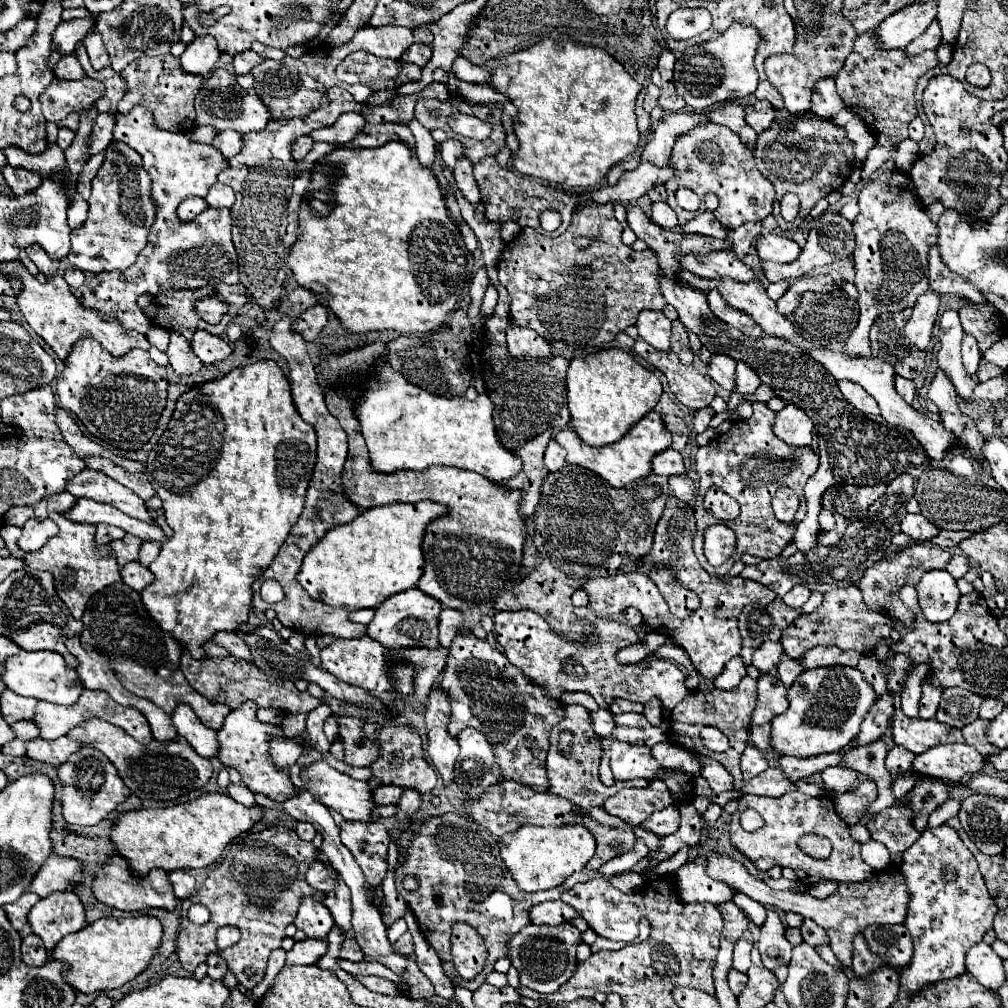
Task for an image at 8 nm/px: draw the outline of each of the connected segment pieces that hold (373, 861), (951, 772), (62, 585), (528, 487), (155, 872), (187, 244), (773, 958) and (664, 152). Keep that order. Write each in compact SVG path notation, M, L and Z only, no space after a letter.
M346 821L342 827L342 843L352 851L362 867L366 882L380 884L386 875L386 855L390 835L380 821Z
M966 743L936 745L926 753L916 755L912 767L928 777L936 777L944 781L962 781L964 777L982 771L984 757Z
M50 513L50 519L56 521L56 525L60 527L60 533L50 537L42 549L28 553L24 557L24 561L26 561L28 567L46 569L46 571L50 571L54 575L60 599L68 605L70 613L76 619L80 619L84 609L86 609L86 601L98 589L122 579L120 577L120 567L116 563L116 555L114 555L110 545L96 545L96 541L94 541L96 527L94 525L74 523L74 521L66 519L60 513Z
M546 429L544 433L534 437L534 441L528 441L520 449L516 449L518 457L522 459L522 471L504 483L508 489L524 491L520 505L522 505L522 515L526 519L534 513L540 501L542 481L548 475L548 469L544 465L544 449L550 439L552 439L552 429Z
M114 855L108 865L98 871L94 887L92 887L94 895L98 897L98 901L120 909L120 911L140 911L140 909L148 909L148 907L162 907L162 909L176 909L178 901L172 893L172 885L170 885L170 877L164 869L152 869L146 877L136 877L128 865L128 861L120 855Z
M134 107L130 111L130 115L118 113L118 121L114 127L114 139L124 141L126 145L130 145L132 149L136 149L142 155L144 169L152 177L152 195L150 197L152 197L156 210L156 219L148 233L148 245L140 251L136 263L124 271L114 271L114 273L104 271L104 273L94 275L90 279L90 283L86 287L82 287L82 305L98 309L106 317L118 317L126 331L134 329L134 331L146 335L146 331L152 327L152 323L137 305L136 299L142 293L156 297L162 291L170 291L170 289L198 289L198 287L208 287L208 285L216 285L216 283L228 283L228 285L238 283L238 255L236 255L236 249L234 249L234 243L230 237L230 229L232 229L230 211L228 209L206 209L202 215L198 215L190 223L180 223L176 217L176 209L180 205L180 201L184 201L186 197L192 197L192 195L206 197L208 189L218 181L218 173L222 173L230 165L228 165L228 159L214 145L194 143L184 133L160 131L158 127L154 127L154 119L150 117L148 109L142 109L142 107Z
M768 909L768 917L762 925L758 949L760 949L760 955L762 955L762 965L770 971L778 969L780 965L790 963L792 945L784 937L784 931L786 931L786 927L784 927L778 911Z
M708 111L702 113L672 113L666 115L658 127L654 129L650 141L641 149L641 159L654 163L657 167L667 165L670 151L676 143L676 139L688 131L692 131L698 125L710 123Z

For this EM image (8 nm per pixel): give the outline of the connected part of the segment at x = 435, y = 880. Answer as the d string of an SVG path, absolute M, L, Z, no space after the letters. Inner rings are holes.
M446 813L442 817L428 819L416 833L414 839L406 851L406 861L402 867L396 867L396 887L398 893L408 901L410 909L414 911L420 931L428 939L428 943L438 951L444 971L450 977L455 986L460 986L474 992L482 983L490 971L494 971L494 963L500 957L508 957L508 941L526 925L530 925L530 909L542 901L548 899L560 899L560 893L572 889L572 885L588 881L590 877L580 871L572 873L562 885L548 889L548 891L536 891L526 893L522 891L516 881L512 879L512 873L502 863L498 841L492 833L482 829L478 823L464 815ZM406 875L412 875L418 879L420 887L416 891L406 891L402 887L402 881ZM456 923L470 923L484 939L488 947L488 959L484 969L472 980L460 978L452 965L450 955L450 937L452 927Z

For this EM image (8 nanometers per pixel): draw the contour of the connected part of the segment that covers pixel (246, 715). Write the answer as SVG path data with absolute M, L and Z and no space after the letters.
M246 701L242 707L230 711L224 719L222 729L218 731L218 741L220 741L220 749L218 749L218 759L226 765L226 767L234 767L240 771L242 781L250 787L252 793L264 793L276 801L286 801L288 797L292 797L296 793L290 777L286 771L278 771L272 761L268 761L268 739L270 735L282 735L280 725L268 725L268 723L260 723L256 719L256 705L254 701Z

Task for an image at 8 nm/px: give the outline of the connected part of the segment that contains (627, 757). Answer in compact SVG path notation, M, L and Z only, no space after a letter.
M614 741L610 747L610 767L618 781L646 777L650 779L658 769L662 769L650 755L648 747L628 745Z

